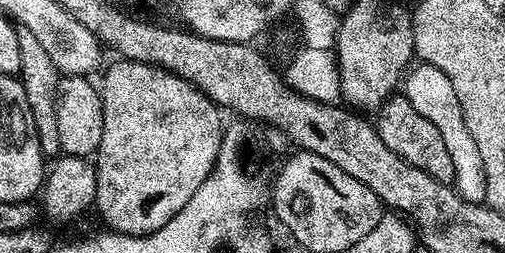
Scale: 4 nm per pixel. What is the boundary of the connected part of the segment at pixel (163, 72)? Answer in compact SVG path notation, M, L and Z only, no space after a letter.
M121 59L115 60L115 62L105 73L103 81L100 81L103 97L103 123L102 141L94 156L96 168L95 206L97 208L104 207L104 219L106 222L112 223L111 230L113 232L121 235L149 235L151 231L157 231L162 225L166 225L166 221L170 221L170 217L178 214L186 205L186 201L190 201L190 197L194 197L194 193L198 193L198 185L202 185L202 181L206 181L206 177L211 173L213 164L210 160L214 161L220 155L220 142L223 139L222 116L220 117L222 111L204 92L192 83L188 83L187 80L180 78L176 72L158 67L153 63Z

